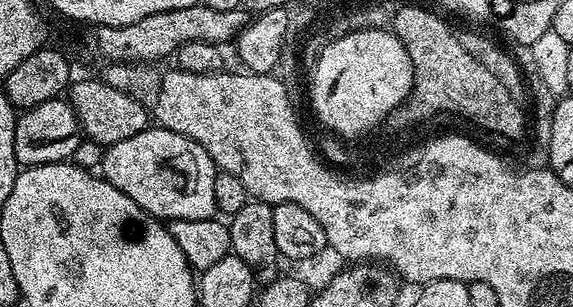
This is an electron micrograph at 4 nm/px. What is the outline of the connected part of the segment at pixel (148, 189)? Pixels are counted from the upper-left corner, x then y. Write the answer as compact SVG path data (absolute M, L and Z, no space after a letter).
M149 127L122 143L107 146L99 167L105 181L109 181L122 195L130 195L144 213L165 223L178 219L210 219L218 210L214 199L214 179L217 167L190 139L169 129Z

